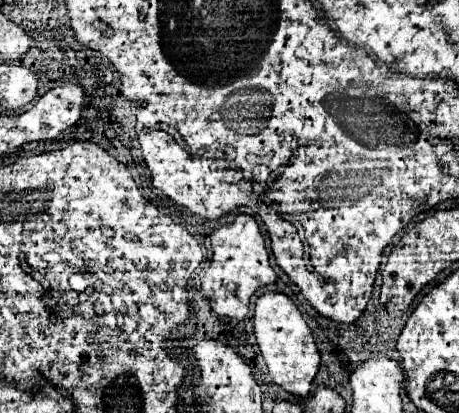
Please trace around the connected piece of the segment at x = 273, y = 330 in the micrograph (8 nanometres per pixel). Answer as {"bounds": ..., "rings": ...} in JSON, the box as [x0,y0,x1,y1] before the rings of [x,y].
{"bounds":[254,292,320,396],"rings":[[[268,292],[256,300],[254,308],[254,336],[260,354],[270,370],[272,380],[294,396],[308,396],[312,380],[320,366],[320,352],[314,344],[312,332],[292,300],[278,292]]]}

